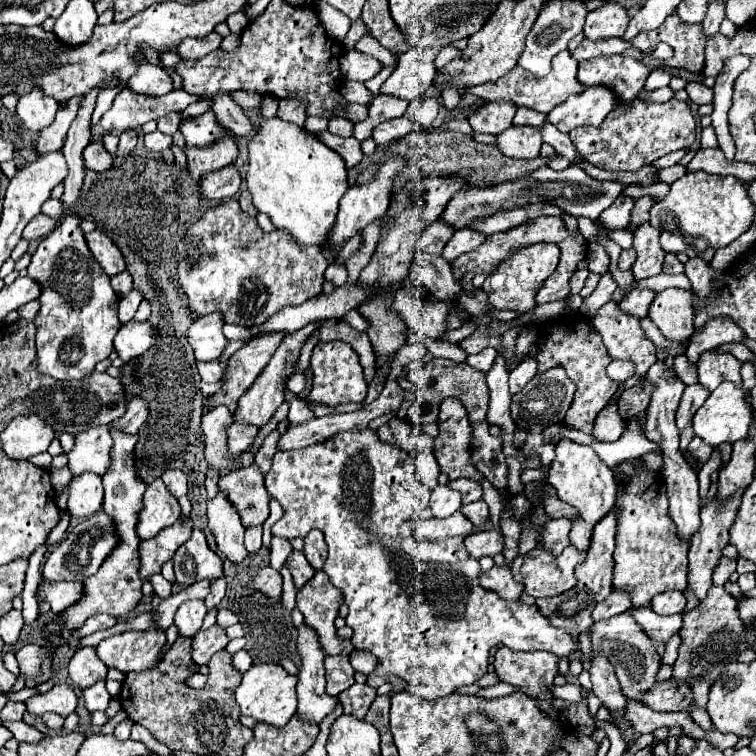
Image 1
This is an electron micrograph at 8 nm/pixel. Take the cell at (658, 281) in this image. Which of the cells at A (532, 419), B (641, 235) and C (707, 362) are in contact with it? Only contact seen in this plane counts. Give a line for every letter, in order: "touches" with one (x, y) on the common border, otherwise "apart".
A: apart
B: touches (648, 277)
C: apart

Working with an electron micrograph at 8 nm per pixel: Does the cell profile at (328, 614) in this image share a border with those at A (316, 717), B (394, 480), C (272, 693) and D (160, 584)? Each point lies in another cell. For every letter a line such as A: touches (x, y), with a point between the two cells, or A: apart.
A: touches (318, 637)
B: touches (333, 585)
C: apart
D: apart

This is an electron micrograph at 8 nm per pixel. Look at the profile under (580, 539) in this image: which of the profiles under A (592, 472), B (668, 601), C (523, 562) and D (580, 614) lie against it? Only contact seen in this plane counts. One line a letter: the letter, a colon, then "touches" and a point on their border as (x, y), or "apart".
A: touches (585, 519)
B: apart
C: touches (577, 549)
D: touches (591, 538)

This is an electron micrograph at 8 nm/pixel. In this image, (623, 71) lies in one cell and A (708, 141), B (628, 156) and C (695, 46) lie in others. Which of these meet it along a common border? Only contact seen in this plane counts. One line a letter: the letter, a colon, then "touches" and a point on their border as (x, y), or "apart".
A: apart
B: touches (627, 101)
C: touches (646, 65)

